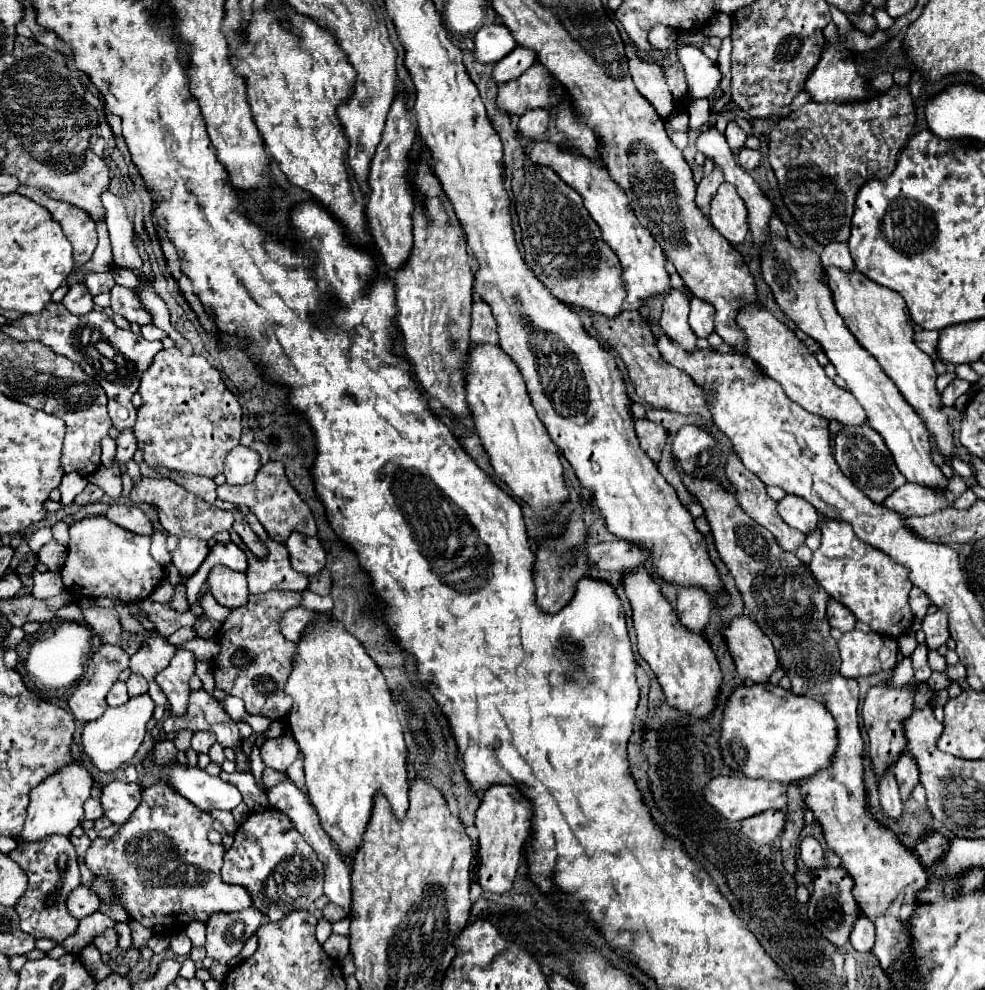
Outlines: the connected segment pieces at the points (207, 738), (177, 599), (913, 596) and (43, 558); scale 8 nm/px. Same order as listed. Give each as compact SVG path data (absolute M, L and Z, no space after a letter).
M196 732L192 738L192 750L198 754L208 752L214 742L216 742L216 736L212 736L212 732Z
M186 584L176 586L176 594L174 594L172 608L176 608L178 612L186 612L186 610L188 610L188 602L186 602Z
M912 588L910 592L910 608L914 612L916 620L922 620L926 616L926 610L932 602L926 598L926 592L920 592L920 588Z
M52 540L52 542L44 544L44 546L38 550L36 556L38 556L38 562L42 562L48 570L60 572L60 568L64 566L64 560L66 560L66 552L68 552L66 546L62 546L62 544L58 544L56 540Z

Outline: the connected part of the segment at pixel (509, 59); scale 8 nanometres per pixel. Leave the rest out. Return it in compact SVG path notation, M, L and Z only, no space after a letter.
M516 46L508 56L504 56L500 62L496 62L492 76L498 84L504 84L508 80L518 78L534 62L536 62L536 52L532 52L530 48L524 48L524 46Z

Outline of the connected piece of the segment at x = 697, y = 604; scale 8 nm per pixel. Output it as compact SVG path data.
M696 586L678 588L676 610L684 626L688 626L692 632L702 632L708 624L708 614L712 610L710 594L704 592L704 588Z

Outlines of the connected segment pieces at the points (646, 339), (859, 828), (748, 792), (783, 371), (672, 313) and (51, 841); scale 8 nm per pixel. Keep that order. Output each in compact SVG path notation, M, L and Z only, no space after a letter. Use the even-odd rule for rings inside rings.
M624 310L616 318L594 316L594 326L600 332L600 336L626 362L626 368L630 372L630 380L632 380L640 400L648 402L650 406L664 408L664 410L670 410L670 412L676 412L676 414L684 414L684 416L698 414L702 418L710 418L710 408L708 408L708 404L704 400L704 390L698 388L684 372L680 372L678 368L674 368L672 364L662 360L662 356L660 356L660 352L658 352L658 348L654 344L650 324L646 322L646 318L640 312Z
M684 474L682 482L704 508L716 550L742 594L746 614L772 640L780 666L792 680L792 692L820 700L820 704L824 704L836 720L838 746L832 756L832 764L824 768L824 772L816 772L816 776L802 780L800 792L806 806L820 822L828 848L842 858L842 866L854 878L854 898L858 900L864 916L868 916L876 926L876 944L872 952L880 966L888 970L890 964L896 962L908 948L906 922L914 914L916 894L920 894L928 878L916 856L868 812L862 782L864 742L858 728L858 684L838 672L838 644L830 636L830 624L826 618L826 602L830 596L816 584L806 564L802 564L794 554L784 552L764 526L758 526L742 512L736 496L726 492L718 478Z
M718 776L708 784L708 788L704 788L704 798L726 820L738 822L738 820L756 816L760 812L766 812L770 808L786 810L786 784L770 782L770 780L764 780L764 778L752 780L752 778L746 778L746 776Z
M752 304L748 308L740 310L740 316L736 318L742 330L748 336L748 356L764 368L764 372L776 380L786 396L800 404L804 410L822 416L826 420L836 420L842 426L860 426L866 424L866 412L858 404L858 400L844 388L838 388L834 380L826 378L824 368L818 364L818 360L808 352L808 348L796 338L796 334L784 326L780 320L776 320L764 306Z
M674 290L668 292L664 298L664 312L660 318L660 326L668 334L670 340L678 342L682 348L692 352L696 348L696 334L688 326L688 312L690 312L690 296Z
M50 836L44 842L18 844L16 850L12 850L8 856L28 874L28 888L14 906L20 916L20 928L36 940L48 938L56 944L62 944L68 936L74 934L78 926L78 922L66 910L68 892L80 886L80 870L74 846L66 836Z

